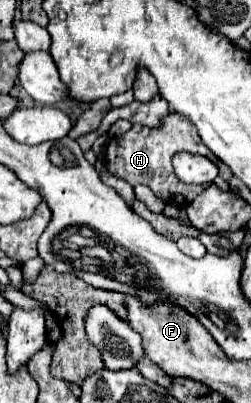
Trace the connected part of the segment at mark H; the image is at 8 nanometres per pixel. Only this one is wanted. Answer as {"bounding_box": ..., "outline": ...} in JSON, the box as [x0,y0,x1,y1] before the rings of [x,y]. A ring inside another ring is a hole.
{"bounding_box":[106,112,232,204],"outline":[[[172,112],[170,116],[164,118],[164,124],[160,128],[146,128],[146,126],[138,126],[134,124],[126,134],[110,138],[108,146],[106,146],[106,162],[108,162],[108,172],[126,180],[128,184],[136,186],[136,184],[146,184],[152,188],[152,192],[162,198],[166,202],[166,196],[170,196],[174,202],[178,204],[188,204],[194,200],[196,194],[200,194],[200,188],[184,188],[184,182],[176,182],[176,174],[172,168],[172,154],[184,150],[184,152],[192,152],[192,154],[202,154],[206,158],[210,158],[218,168],[220,168],[220,176],[224,180],[232,178],[232,170],[216,160],[216,156],[212,156],[212,152],[202,144],[198,132],[194,130],[194,124],[190,120],[186,120],[182,114]]]}

